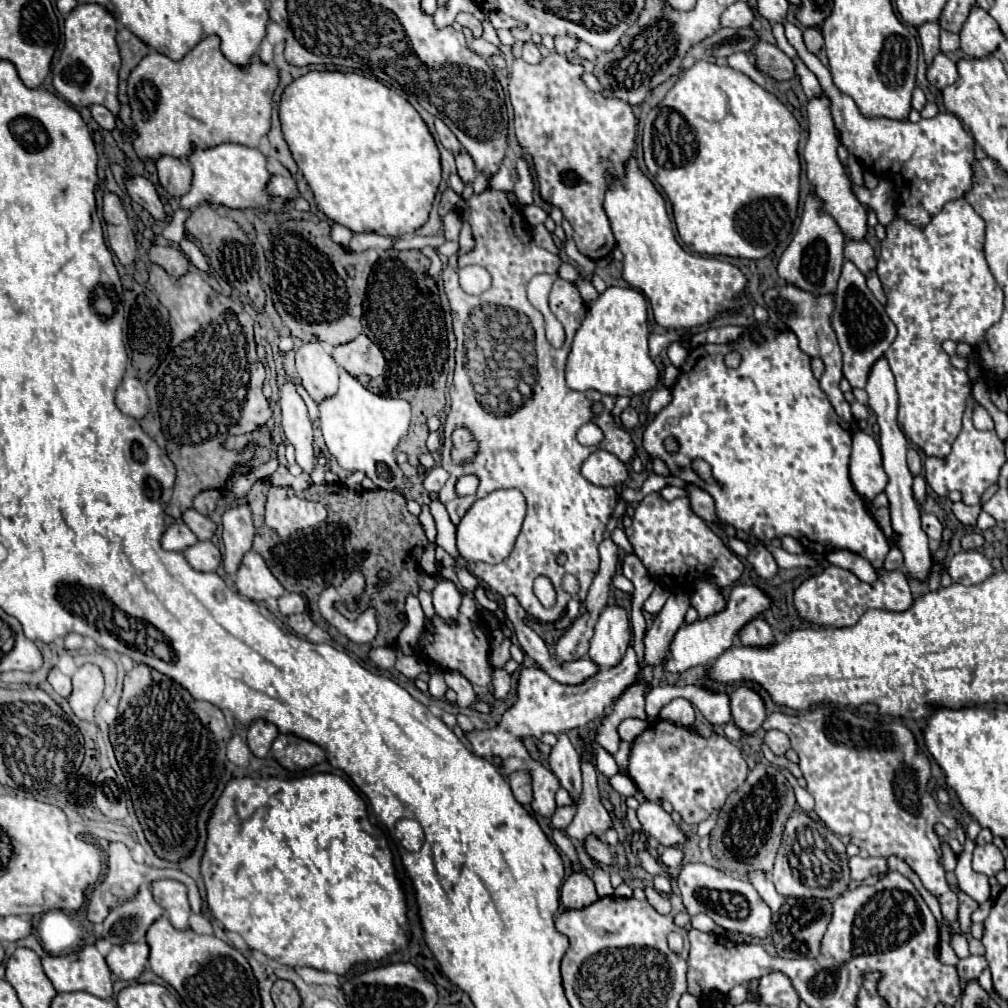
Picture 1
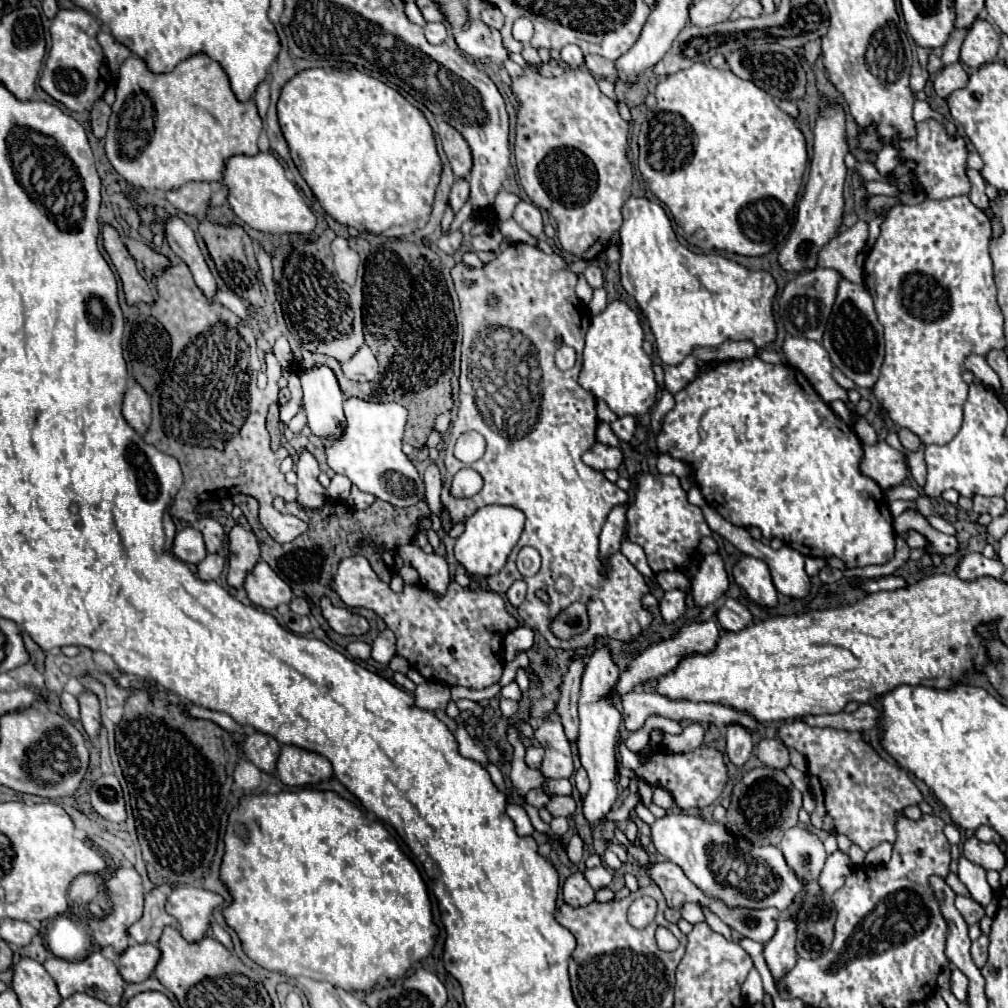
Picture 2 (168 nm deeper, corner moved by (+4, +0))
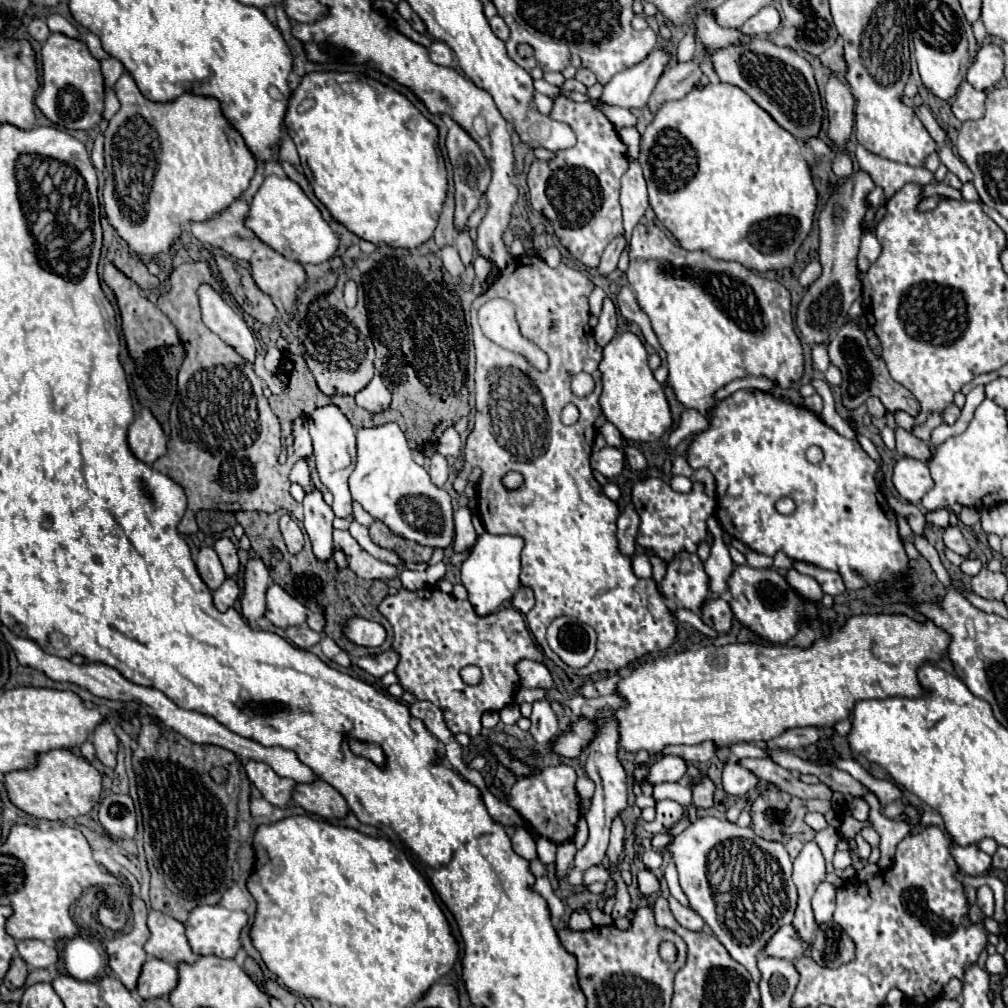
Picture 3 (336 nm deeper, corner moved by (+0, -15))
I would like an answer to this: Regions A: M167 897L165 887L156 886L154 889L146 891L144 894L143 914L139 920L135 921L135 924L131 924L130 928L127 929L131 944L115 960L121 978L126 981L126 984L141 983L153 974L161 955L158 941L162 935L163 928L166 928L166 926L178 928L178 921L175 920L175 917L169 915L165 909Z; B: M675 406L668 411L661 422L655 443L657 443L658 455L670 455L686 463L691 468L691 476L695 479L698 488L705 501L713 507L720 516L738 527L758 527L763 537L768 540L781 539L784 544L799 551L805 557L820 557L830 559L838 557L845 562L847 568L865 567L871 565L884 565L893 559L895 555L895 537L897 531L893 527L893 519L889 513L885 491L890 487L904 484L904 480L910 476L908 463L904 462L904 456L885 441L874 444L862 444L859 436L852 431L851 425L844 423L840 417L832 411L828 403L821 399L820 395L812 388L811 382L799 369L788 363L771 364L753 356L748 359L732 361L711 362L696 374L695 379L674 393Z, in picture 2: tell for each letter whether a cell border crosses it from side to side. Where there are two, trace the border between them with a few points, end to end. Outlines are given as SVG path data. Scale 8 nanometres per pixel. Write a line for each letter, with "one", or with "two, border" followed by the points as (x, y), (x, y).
A: two, border (131, 943), (134, 941), (137, 943), (149, 942), (157, 945)
B: two, border (862, 444), (862, 454), (858, 468), (884, 492)

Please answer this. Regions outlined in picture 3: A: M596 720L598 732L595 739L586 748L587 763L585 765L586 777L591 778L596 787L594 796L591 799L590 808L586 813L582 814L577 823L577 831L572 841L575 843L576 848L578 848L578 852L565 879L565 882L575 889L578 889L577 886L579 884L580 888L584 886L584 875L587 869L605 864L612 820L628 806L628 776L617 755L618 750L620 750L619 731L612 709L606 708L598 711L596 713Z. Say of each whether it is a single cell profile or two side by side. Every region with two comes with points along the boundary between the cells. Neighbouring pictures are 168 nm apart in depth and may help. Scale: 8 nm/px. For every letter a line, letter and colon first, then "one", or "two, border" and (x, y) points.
A: two, border (582, 814), (587, 824), (588, 836), (580, 850)

